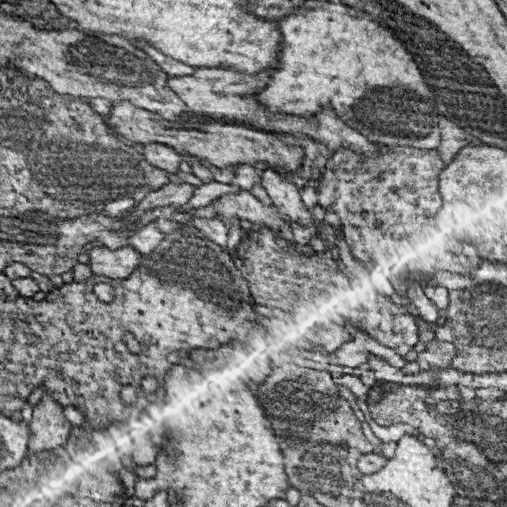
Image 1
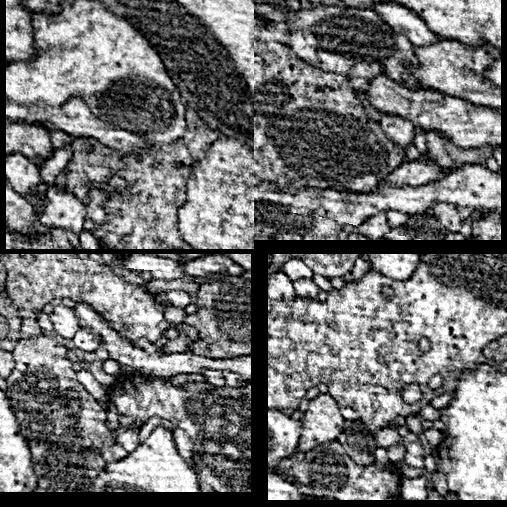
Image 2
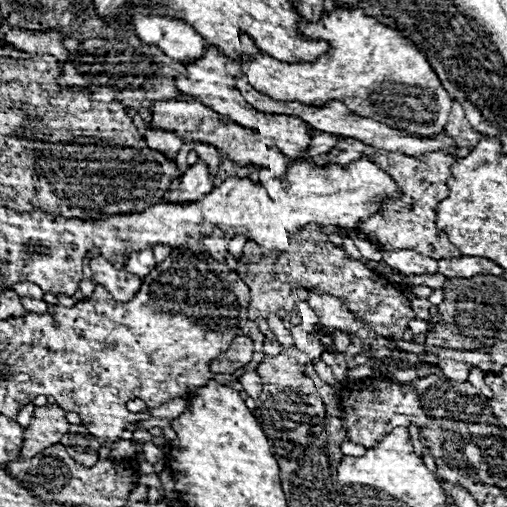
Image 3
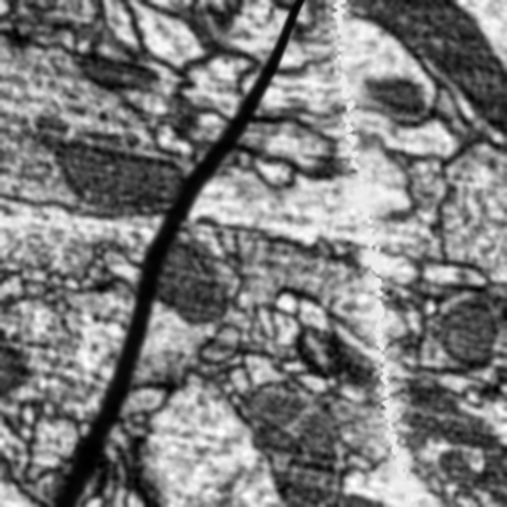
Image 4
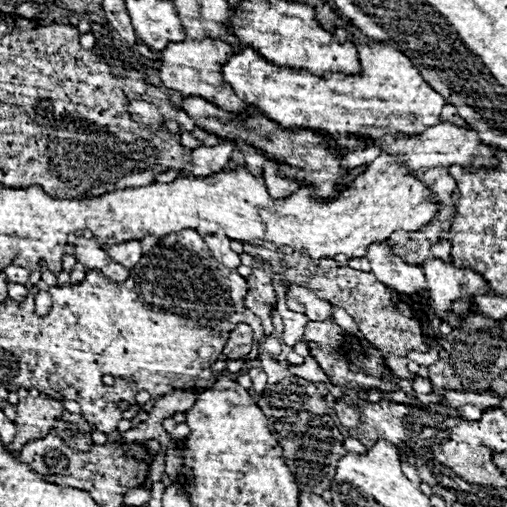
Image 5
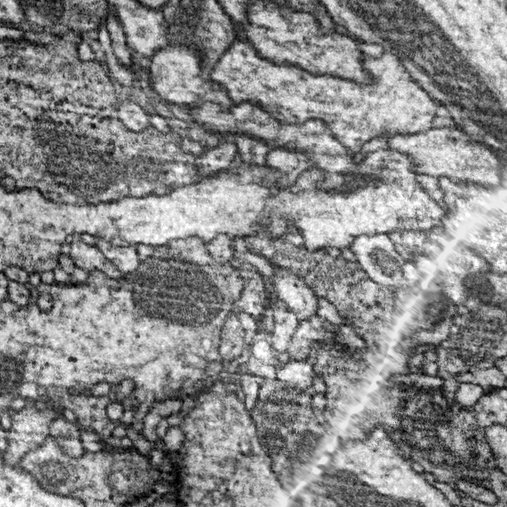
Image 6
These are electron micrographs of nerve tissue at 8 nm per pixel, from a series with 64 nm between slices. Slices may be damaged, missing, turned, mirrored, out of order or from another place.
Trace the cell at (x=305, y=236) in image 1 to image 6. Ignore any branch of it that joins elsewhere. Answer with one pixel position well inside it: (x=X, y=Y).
(x=292, y=164)

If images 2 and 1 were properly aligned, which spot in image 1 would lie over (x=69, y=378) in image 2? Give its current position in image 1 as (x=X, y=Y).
(x=330, y=387)

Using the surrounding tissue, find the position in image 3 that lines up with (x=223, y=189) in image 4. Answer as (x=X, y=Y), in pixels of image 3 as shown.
(x=237, y=198)

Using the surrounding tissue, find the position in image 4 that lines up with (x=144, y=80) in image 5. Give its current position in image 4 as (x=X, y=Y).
(x=161, y=100)

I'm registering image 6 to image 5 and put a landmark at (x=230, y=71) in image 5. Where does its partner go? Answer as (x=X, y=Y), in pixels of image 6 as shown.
(x=223, y=73)

